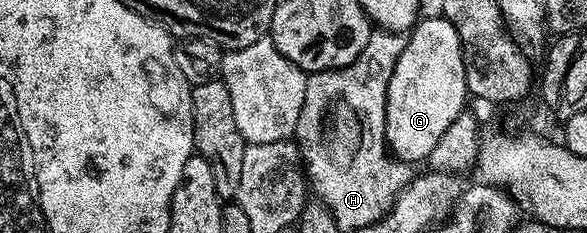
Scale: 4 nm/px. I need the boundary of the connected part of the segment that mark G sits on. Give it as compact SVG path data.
M443 16L435 18L422 17L408 31L403 48L403 56L395 60L395 68L391 72L391 80L387 84L385 100L385 144L388 153L398 162L414 164L424 163L432 148L437 144L443 132L447 131L451 122L466 109L465 98L465 65L463 64L463 48L459 40L459 32Z

